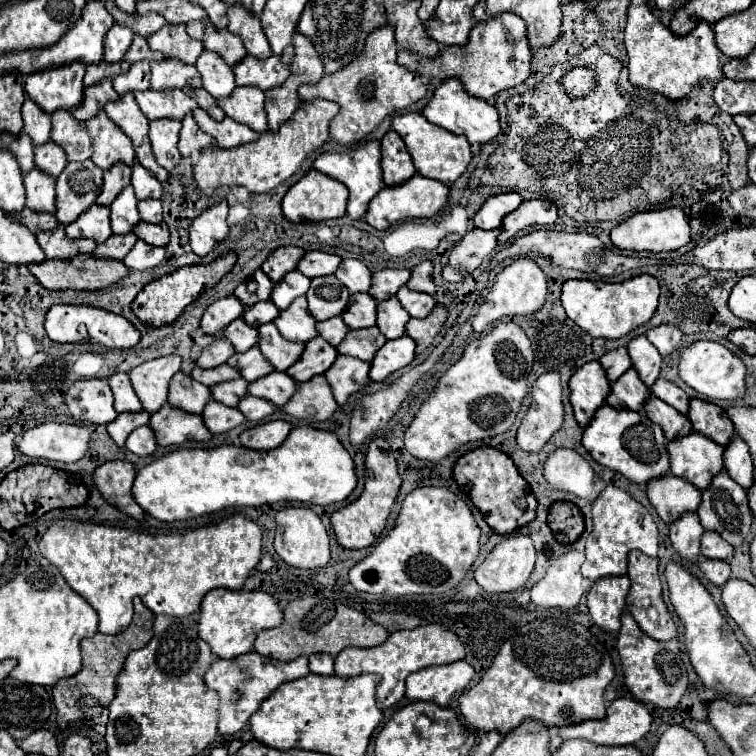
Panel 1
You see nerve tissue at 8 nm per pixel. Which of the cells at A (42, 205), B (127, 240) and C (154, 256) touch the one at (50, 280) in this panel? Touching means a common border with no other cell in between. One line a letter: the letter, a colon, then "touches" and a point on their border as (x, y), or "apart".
A: apart
B: touches (106, 257)
C: touches (125, 266)

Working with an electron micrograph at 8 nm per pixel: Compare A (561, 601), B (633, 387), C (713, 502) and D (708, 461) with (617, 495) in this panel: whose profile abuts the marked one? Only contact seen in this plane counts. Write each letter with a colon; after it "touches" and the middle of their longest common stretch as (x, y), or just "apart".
A: touches (582, 564)
B: apart
C: apart
D: apart

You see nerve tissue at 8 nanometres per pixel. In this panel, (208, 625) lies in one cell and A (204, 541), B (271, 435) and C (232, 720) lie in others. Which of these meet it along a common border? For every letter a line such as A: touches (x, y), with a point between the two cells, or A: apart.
A: touches (213, 589)
B: apart
C: touches (234, 656)

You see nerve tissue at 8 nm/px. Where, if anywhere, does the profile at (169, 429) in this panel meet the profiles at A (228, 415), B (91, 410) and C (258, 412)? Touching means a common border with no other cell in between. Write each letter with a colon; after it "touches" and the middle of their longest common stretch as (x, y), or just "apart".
A: touches (206, 426)
B: apart
C: apart

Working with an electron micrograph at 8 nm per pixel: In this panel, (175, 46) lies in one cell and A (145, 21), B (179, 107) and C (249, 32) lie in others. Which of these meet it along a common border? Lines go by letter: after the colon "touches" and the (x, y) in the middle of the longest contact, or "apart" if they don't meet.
A: touches (156, 30)
B: apart
C: apart

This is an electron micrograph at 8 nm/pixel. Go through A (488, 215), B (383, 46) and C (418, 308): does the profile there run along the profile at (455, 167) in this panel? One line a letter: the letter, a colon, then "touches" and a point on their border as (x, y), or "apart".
A: apart
B: touches (400, 112)
C: apart

